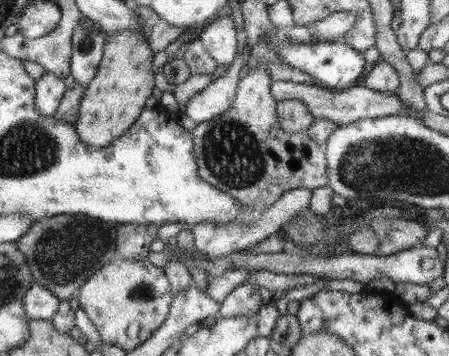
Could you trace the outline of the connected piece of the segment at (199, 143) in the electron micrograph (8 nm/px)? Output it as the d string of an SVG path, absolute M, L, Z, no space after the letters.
M256 64L246 67L232 99L232 107L228 107L228 111L222 113L217 121L213 118L212 121L200 122L192 133L200 178L236 198L242 206L258 212L269 208L284 192L296 187L313 190L328 185L325 146L317 145L307 132L288 134L287 131L282 131L276 113L278 101L272 95L271 83L264 67L256 67Z

